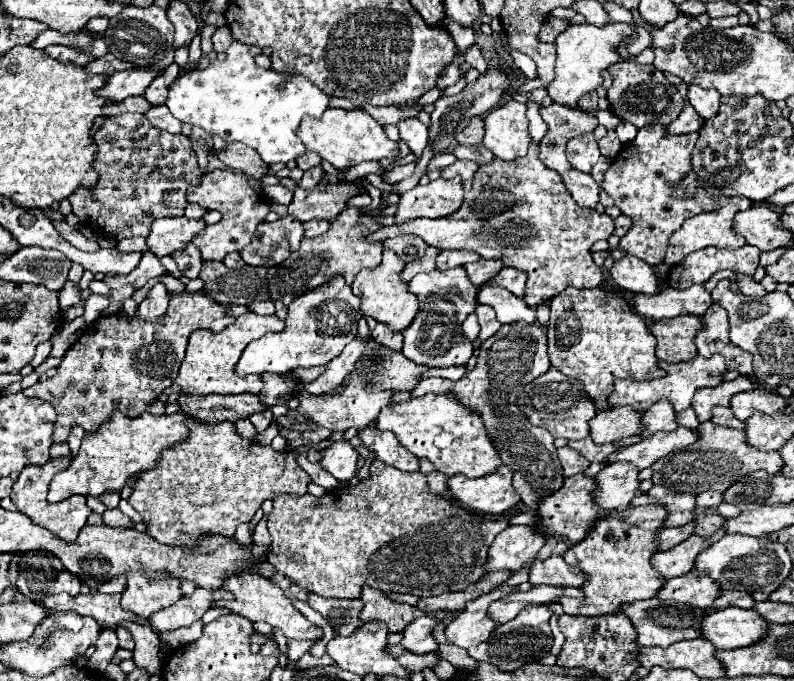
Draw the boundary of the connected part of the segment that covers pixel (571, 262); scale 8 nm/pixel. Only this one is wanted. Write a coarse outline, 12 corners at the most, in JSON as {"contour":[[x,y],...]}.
{"contour":[[528,154],[478,166],[454,216],[384,226],[528,272],[531,307],[600,286],[590,248],[614,220],[578,208],[540,162]]}

